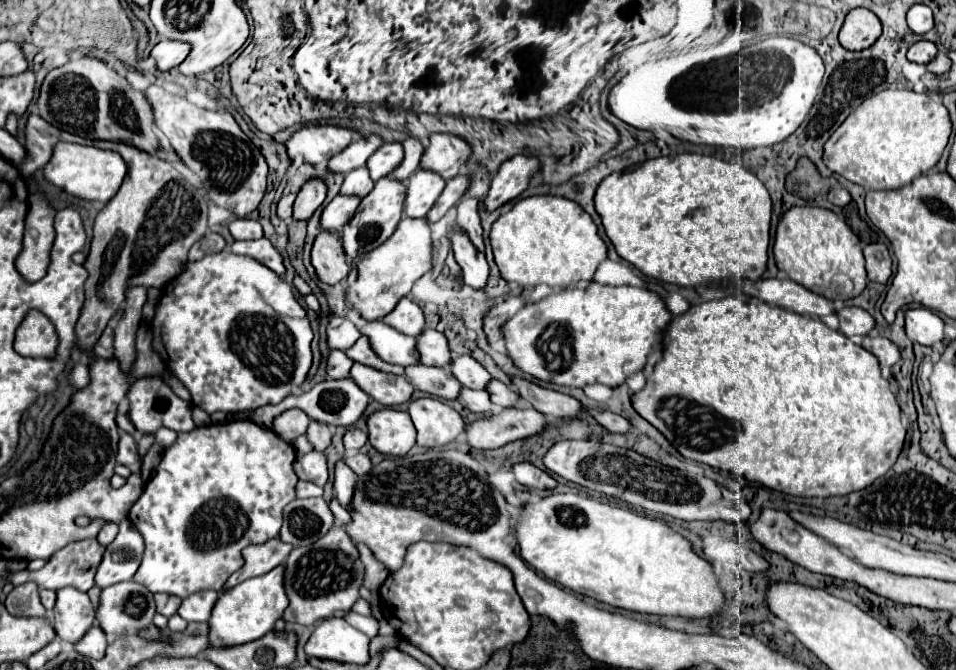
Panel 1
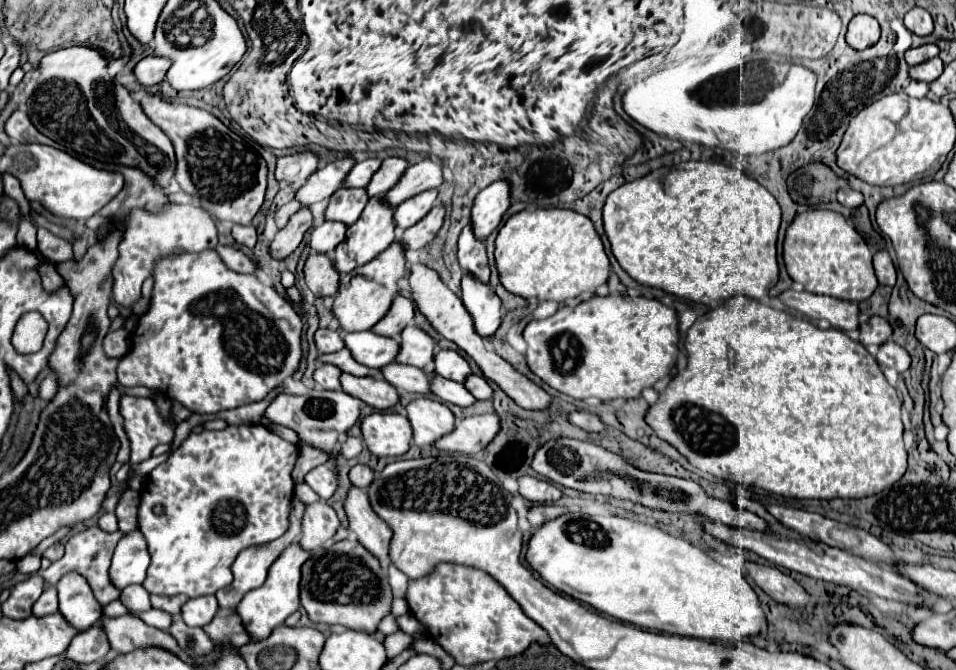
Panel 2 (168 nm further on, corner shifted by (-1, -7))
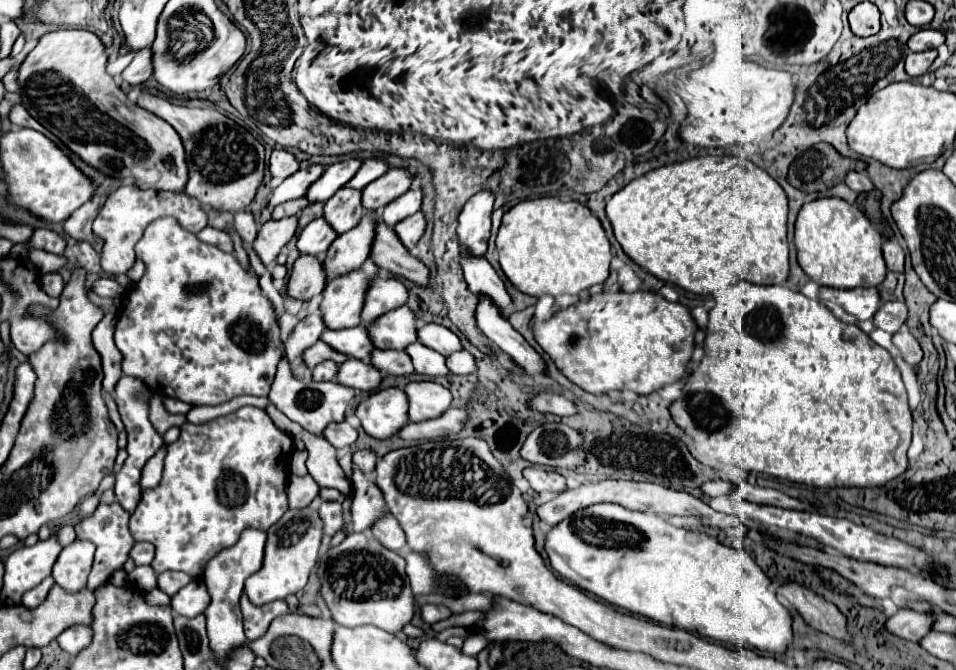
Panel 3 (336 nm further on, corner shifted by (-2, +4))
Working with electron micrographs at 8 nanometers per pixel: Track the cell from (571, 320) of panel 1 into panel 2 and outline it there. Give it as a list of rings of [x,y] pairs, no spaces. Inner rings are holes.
[[[592,296],[578,306],[558,308],[558,312],[550,318],[530,320],[524,328],[524,340],[528,342],[528,368],[554,390],[578,400],[590,396],[604,402],[614,398],[636,398],[642,388],[652,386],[662,376],[668,376],[670,366],[674,366],[678,354],[678,314],[658,300],[644,296]]]

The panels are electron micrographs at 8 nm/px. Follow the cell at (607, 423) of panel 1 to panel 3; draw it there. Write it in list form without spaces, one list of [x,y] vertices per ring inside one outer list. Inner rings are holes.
[[[537,393],[535,399],[529,401],[529,407],[541,411],[541,413],[553,413],[553,415],[575,415],[577,409],[575,405],[565,399],[563,395],[555,395],[555,393]]]

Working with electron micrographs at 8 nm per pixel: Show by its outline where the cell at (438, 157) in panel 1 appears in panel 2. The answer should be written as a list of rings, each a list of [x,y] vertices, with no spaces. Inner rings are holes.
[[[424,158],[418,164],[410,166],[404,172],[404,176],[400,178],[400,182],[392,190],[388,190],[384,198],[390,206],[396,208],[400,202],[404,202],[424,190],[438,188],[442,182],[444,182],[442,166],[438,162],[434,162],[432,158]]]

